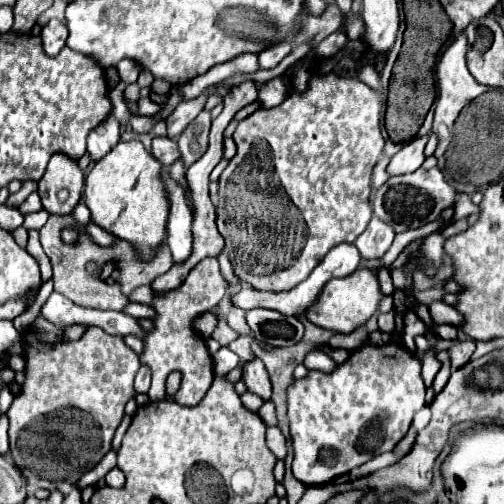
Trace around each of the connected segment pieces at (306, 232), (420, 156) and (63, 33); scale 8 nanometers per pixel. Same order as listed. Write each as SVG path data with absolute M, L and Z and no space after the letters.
M330 73L326 77L314 75L310 79L306 93L292 91L282 105L272 107L272 109L258 109L256 113L252 113L252 117L246 117L244 121L238 123L238 127L232 135L236 141L238 153L234 155L234 159L230 159L228 167L224 169L224 173L218 181L220 199L218 199L218 209L216 209L216 215L218 215L216 225L218 225L220 235L224 237L224 249L232 263L234 275L240 279L240 283L246 283L258 291L274 291L274 293L290 291L314 271L314 267L324 259L324 255L332 247L336 247L340 243L354 243L354 239L368 227L368 223L372 219L370 175L384 149L384 137L380 131L380 109L382 109L382 97L374 89L370 89L366 83L362 83L360 79L336 77L334 73Z
M414 137L410 143L404 145L404 149L400 149L388 163L386 171L390 177L394 175L404 175L404 173L412 173L418 167L422 167L424 163L424 147L426 147L428 137Z
M52 19L48 25L42 27L42 43L44 43L44 51L50 57L56 57L60 53L60 49L66 45L68 39L68 27L64 21Z

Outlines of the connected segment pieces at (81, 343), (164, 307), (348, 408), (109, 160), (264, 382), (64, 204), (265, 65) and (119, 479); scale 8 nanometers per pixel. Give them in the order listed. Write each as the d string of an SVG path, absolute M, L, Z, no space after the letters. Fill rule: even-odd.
M88 327L78 341L58 341L56 345L44 345L32 331L24 331L24 357L26 357L26 381L22 393L14 397L8 409L10 419L10 453L24 475L28 487L54 491L62 483L74 485L86 471L90 471L108 451L116 427L124 417L124 405L134 397L134 375L140 367L138 355L126 347L122 337L108 335L102 329Z
M206 257L204 261L200 261L192 267L186 281L180 285L180 289L176 289L176 293L168 293L168 297L158 297L156 301L152 301L152 289L148 289L146 285L136 287L128 295L131 302L152 305L158 313L156 319L154 319L156 327L154 327L154 331L150 331L146 335L144 353L142 353L140 359L142 359L142 363L148 363L148 365L160 365L158 363L158 353L168 355L164 365L170 365L170 369L182 373L182 385L180 385L178 393L174 395L174 401L178 405L186 405L186 407L198 405L200 399L206 395L206 391L212 385L212 379L214 379L212 357L206 349L204 339L194 333L192 319L198 313L212 311L222 301L222 297L226 295L226 289L228 289L228 281L224 279L224 275L220 271L218 261L214 257Z
M388 343L382 347L364 345L362 349L350 353L348 361L338 365L334 373L326 375L322 371L310 371L308 377L294 381L288 387L288 417L294 445L294 477L308 487L324 485L364 465L372 457L392 451L398 441L408 433L416 411L426 405L426 387L420 377L420 369L422 363L396 343Z
M120 141L110 153L108 157L104 157L104 161L98 161L92 171L86 177L86 205L92 213L92 221L96 225L100 225L104 231L112 233L118 239L128 241L136 255L138 261L152 261L156 251L160 249L160 245L166 243L166 225L168 225L168 213L170 213L170 199L168 199L168 191L162 179L162 171L164 167L144 149L144 145L140 141Z
M252 359L244 365L244 383L248 385L250 393L260 395L264 401L270 401L272 397L272 383L268 377L268 371L264 369L264 363L260 359Z
M64 153L52 155L44 177L38 183L38 195L42 207L52 215L70 215L78 205L80 193L84 187L84 173L76 161L68 161ZM66 191L68 197L60 199L58 193Z
M280 43L280 45L274 45L270 49L266 49L266 53L258 55L258 63L262 69L274 69L288 53L292 51L290 43Z
M114 467L114 469L110 469L108 473L106 473L106 477L104 477L104 481L106 481L106 485L108 487L114 487L114 489L120 489L120 487L124 487L124 473L118 469L118 467Z

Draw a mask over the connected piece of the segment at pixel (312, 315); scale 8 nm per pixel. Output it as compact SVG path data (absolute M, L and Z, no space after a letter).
M358 267L348 277L332 279L328 285L324 285L324 293L320 295L320 301L316 301L316 305L308 311L308 321L334 333L352 333L378 311L380 299L382 299L382 293L380 293L376 271Z

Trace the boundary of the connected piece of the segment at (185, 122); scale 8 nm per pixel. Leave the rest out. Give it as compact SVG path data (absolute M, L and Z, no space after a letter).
M202 93L200 97L192 99L192 101L182 101L182 103L166 117L166 125L168 125L166 137L176 139L176 137L196 119L196 115L204 109L206 99L208 99L208 93Z

